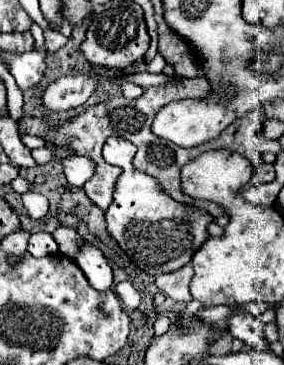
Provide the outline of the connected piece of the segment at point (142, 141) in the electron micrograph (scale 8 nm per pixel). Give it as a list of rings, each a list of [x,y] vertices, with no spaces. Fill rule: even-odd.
[[[192,78],[192,80],[184,80],[184,82],[178,82],[178,84],[168,84],[168,86],[160,86],[160,88],[148,88],[140,98],[136,100],[128,100],[128,98],[110,98],[102,104],[96,104],[96,106],[90,106],[86,112],[82,112],[80,116],[72,118],[70,122],[66,122],[60,130],[52,130],[44,120],[38,120],[38,118],[30,118],[26,116],[20,124],[20,132],[28,132],[28,134],[34,134],[34,136],[42,136],[74,154],[80,154],[80,156],[88,156],[96,162],[96,174],[84,184],[84,190],[86,190],[86,196],[100,208],[100,210],[106,210],[112,202],[112,192],[114,192],[114,184],[118,180],[118,176],[122,174],[122,168],[118,166],[112,166],[108,164],[104,158],[102,158],[102,146],[106,142],[106,138],[110,136],[122,136],[130,142],[136,144],[138,152],[134,156],[134,168],[154,176],[156,180],[160,180],[160,184],[164,186],[166,194],[170,194],[174,200],[182,202],[192,207],[205,209],[208,213],[212,214],[215,218],[219,218],[224,215],[224,209],[217,203],[211,201],[194,200],[190,196],[184,196],[182,188],[180,188],[180,170],[186,162],[190,162],[192,158],[196,158],[198,154],[206,152],[206,150],[218,150],[218,148],[228,148],[228,150],[234,150],[234,152],[240,152],[244,156],[248,156],[248,160],[252,160],[254,168],[262,162],[262,160],[254,160],[254,156],[250,156],[240,142],[236,142],[236,130],[238,130],[238,124],[240,124],[240,118],[236,118],[234,124],[230,124],[222,134],[220,138],[212,140],[212,142],[206,142],[204,146],[194,146],[194,148],[180,148],[164,138],[158,138],[154,132],[152,132],[152,120],[156,116],[156,112],[160,110],[160,106],[166,106],[174,100],[182,100],[182,98],[206,98],[206,90],[208,90],[208,80],[202,80],[202,78]]]

